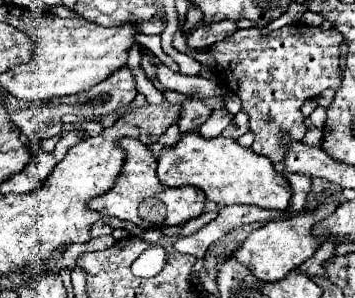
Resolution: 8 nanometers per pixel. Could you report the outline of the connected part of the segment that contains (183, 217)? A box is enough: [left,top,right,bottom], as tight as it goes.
[89,138,205,230]

